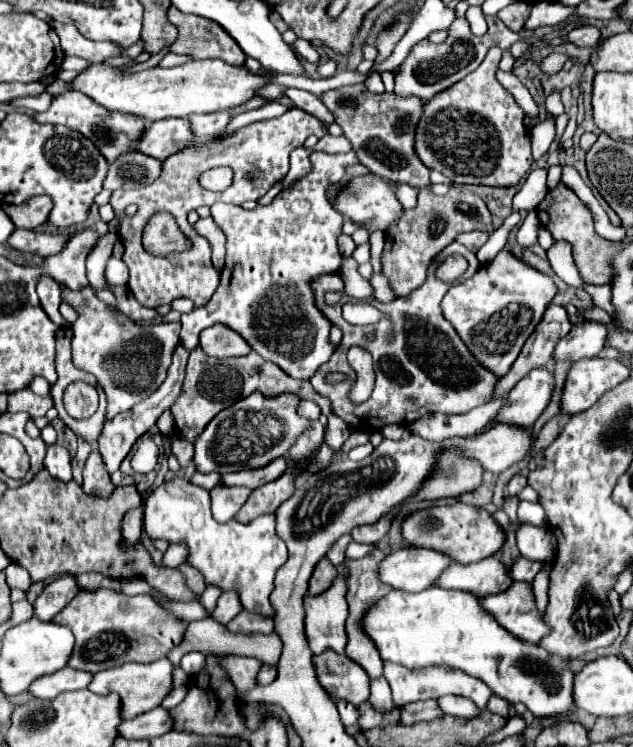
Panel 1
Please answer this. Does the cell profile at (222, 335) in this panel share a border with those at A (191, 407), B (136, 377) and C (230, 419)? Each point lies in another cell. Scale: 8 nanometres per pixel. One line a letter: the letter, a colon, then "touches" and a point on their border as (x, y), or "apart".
A: touches (219, 356)
B: apart
C: apart

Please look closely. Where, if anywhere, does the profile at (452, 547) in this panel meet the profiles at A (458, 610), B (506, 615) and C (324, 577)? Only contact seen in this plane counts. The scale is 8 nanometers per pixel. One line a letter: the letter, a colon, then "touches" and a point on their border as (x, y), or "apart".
A: apart
B: apart
C: apart

